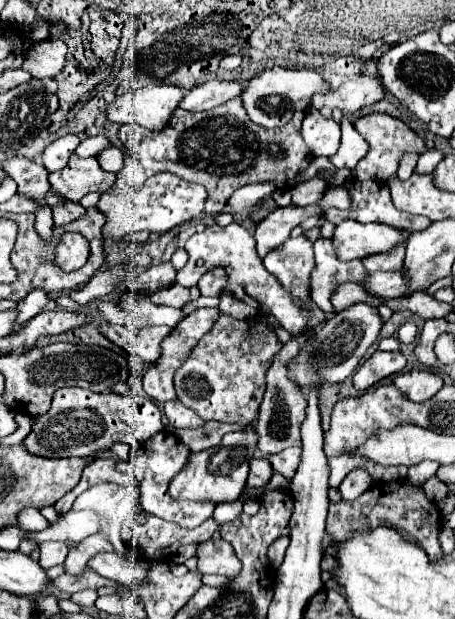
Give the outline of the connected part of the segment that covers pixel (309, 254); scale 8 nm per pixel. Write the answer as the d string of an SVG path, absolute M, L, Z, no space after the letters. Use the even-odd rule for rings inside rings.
M305 235L287 239L279 249L263 257L263 265L273 273L283 287L293 293L301 303L309 303L311 271L313 271L313 243Z

